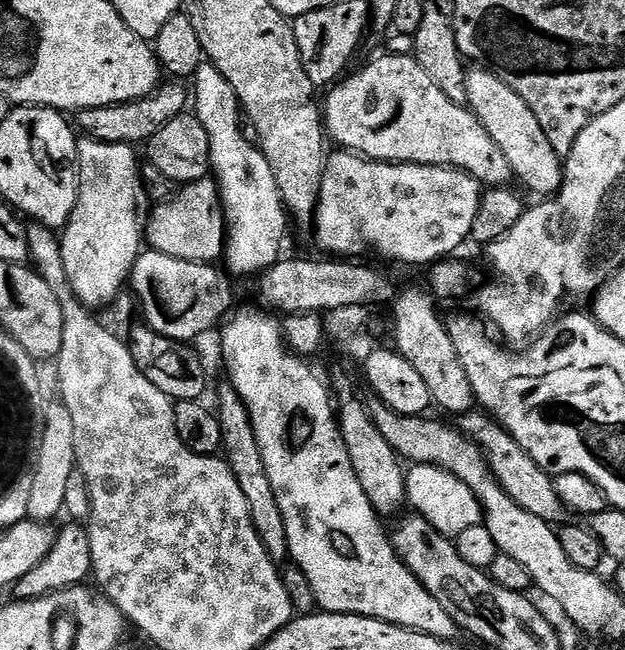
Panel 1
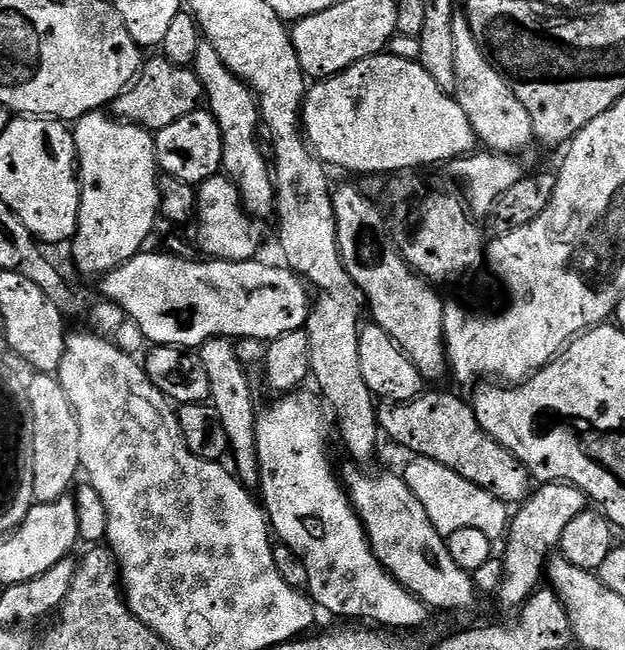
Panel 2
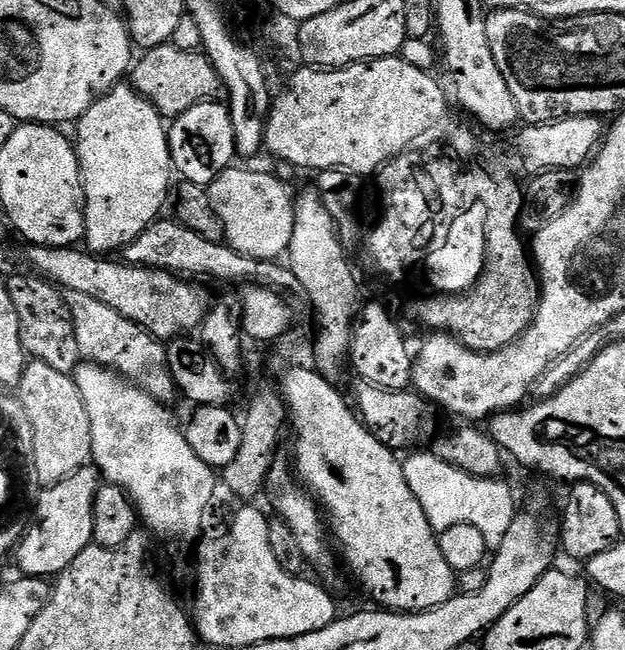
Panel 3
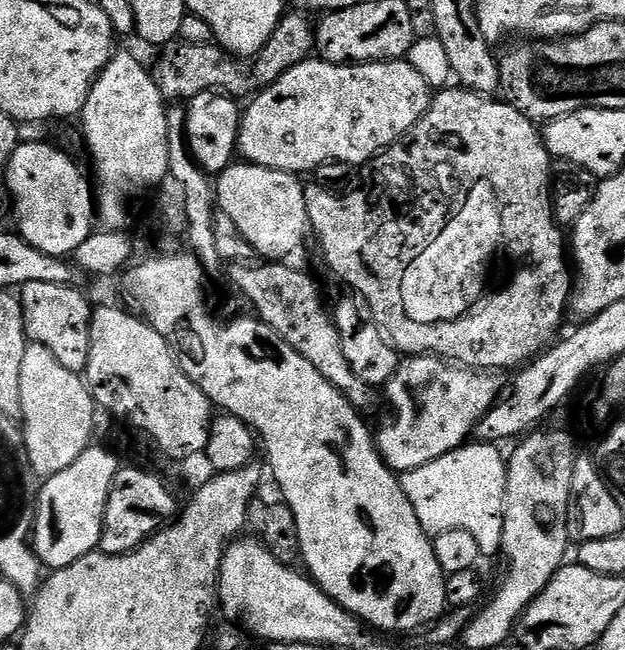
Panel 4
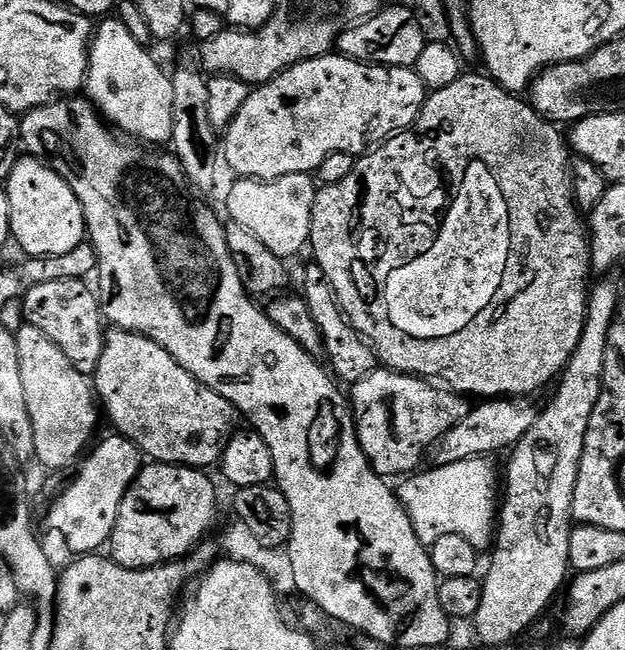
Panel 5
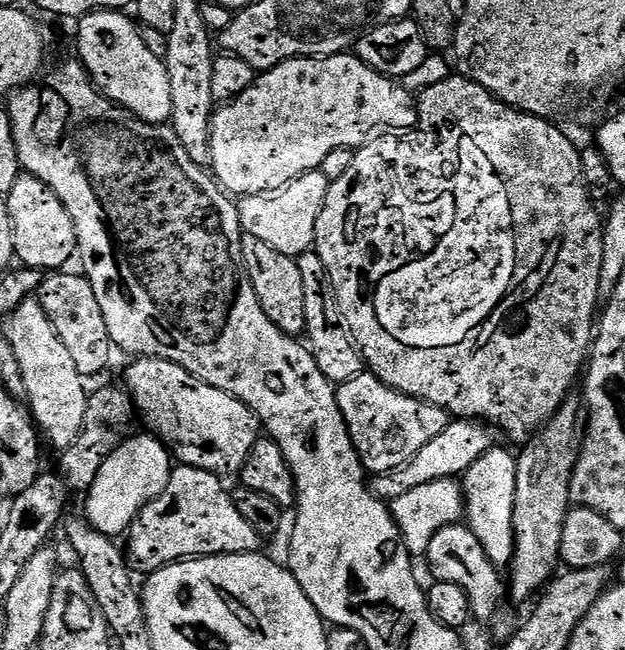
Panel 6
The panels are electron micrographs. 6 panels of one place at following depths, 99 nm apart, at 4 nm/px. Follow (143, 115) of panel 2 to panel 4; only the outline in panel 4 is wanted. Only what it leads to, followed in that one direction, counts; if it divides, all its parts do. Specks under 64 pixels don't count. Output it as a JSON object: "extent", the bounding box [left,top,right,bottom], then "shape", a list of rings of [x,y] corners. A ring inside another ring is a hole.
{"extent":[151,14,316,102],"shape":[[[286,14],[281,18],[280,25],[274,30],[270,42],[266,42],[266,46],[260,51],[259,56],[255,57],[256,72],[251,72],[244,65],[247,63],[241,62],[235,56],[231,56],[229,52],[225,52],[215,42],[210,44],[191,44],[177,38],[171,44],[163,45],[161,52],[164,53],[157,58],[156,65],[151,65],[152,77],[158,86],[158,90],[164,95],[165,101],[168,102],[187,102],[203,92],[221,92],[222,95],[231,96],[237,102],[247,101],[257,89],[268,88],[274,82],[278,82],[278,78],[282,78],[282,74],[286,74],[286,70],[298,66],[302,61],[309,59],[313,55],[316,46],[316,33],[313,21],[310,22],[307,18],[309,17],[304,14]]]}

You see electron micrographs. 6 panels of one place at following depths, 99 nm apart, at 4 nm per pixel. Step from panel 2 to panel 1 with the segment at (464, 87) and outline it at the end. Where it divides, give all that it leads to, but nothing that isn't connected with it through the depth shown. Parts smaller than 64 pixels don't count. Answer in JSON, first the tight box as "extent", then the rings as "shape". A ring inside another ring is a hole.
{"extent":[466,66,564,198],"shape":[[[479,66],[473,67],[469,71],[466,92],[468,94],[467,107],[478,118],[478,122],[482,122],[482,126],[494,138],[494,142],[498,142],[498,148],[506,154],[515,177],[518,180],[520,178],[530,191],[537,192],[540,198],[555,196],[560,191],[560,187],[564,185],[564,160],[556,153],[554,146],[550,146],[550,138],[546,138],[538,118],[534,118],[534,110],[530,110],[530,106],[526,106],[526,102],[522,102],[520,95],[514,90],[510,90],[510,86],[506,86],[506,82],[502,82],[499,74]]]}

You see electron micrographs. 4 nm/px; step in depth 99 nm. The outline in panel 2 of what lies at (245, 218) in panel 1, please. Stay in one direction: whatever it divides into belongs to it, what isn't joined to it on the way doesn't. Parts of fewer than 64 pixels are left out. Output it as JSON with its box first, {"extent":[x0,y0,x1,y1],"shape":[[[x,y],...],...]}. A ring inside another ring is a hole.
{"extent":[194,46,276,218],"shape":[[[211,46],[200,47],[194,71],[204,86],[207,111],[211,112],[222,130],[223,171],[238,186],[244,209],[249,214],[256,218],[271,217],[276,206],[276,185],[269,157],[266,152],[266,157],[264,157],[264,152],[260,149],[259,142],[256,141],[256,131],[261,131],[262,128],[262,117],[255,94],[244,81],[239,80],[229,70],[226,62],[218,56],[218,50],[214,50]]]}

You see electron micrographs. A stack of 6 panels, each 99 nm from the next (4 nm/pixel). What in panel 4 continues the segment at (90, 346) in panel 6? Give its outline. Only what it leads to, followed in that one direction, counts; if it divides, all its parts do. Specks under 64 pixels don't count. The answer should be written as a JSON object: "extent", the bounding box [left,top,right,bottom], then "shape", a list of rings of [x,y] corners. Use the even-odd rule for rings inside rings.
{"extent":[18,282,93,374],"shape":[[[30,282],[19,289],[18,299],[24,315],[24,334],[34,344],[46,346],[66,370],[83,374],[90,358],[90,322],[93,305],[88,304],[79,287],[58,282]]]}

